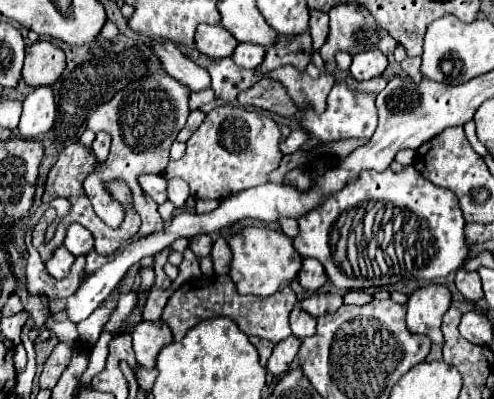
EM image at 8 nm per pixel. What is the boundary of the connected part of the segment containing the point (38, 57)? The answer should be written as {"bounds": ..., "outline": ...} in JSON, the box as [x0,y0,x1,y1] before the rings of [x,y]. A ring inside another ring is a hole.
{"bounds":[21,41,65,87],"outline":[[[37,41],[25,49],[25,65],[21,71],[21,79],[29,87],[53,85],[65,69],[65,53],[49,43]]]}

